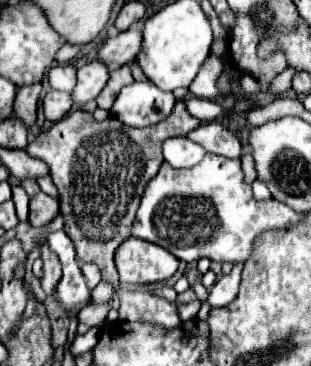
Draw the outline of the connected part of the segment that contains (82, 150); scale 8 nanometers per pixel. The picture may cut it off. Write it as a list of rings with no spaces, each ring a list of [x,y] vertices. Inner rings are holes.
[[[182,102],[174,104],[174,112],[170,112],[170,116],[166,120],[160,120],[158,124],[152,124],[146,128],[128,128],[114,116],[108,116],[106,120],[96,122],[90,112],[76,110],[76,112],[70,112],[68,116],[64,116],[62,120],[58,120],[50,130],[42,132],[36,140],[32,140],[26,146],[26,152],[30,156],[46,162],[50,168],[50,178],[60,192],[60,214],[64,218],[64,232],[70,236],[70,240],[74,240],[76,256],[82,262],[98,264],[98,268],[102,270],[102,280],[108,280],[114,284],[114,290],[120,296],[118,320],[126,320],[126,322],[142,320],[144,324],[158,324],[160,328],[166,328],[166,330],[178,328],[178,324],[180,324],[174,302],[158,298],[150,292],[122,292],[120,290],[118,272],[116,272],[116,264],[114,264],[114,252],[126,238],[130,238],[130,224],[134,222],[138,204],[142,200],[142,192],[144,192],[146,184],[156,176],[160,164],[164,162],[164,160],[160,160],[162,142],[170,136],[190,134],[192,130],[198,128],[198,124],[200,124],[200,120],[192,118],[186,112]]]

